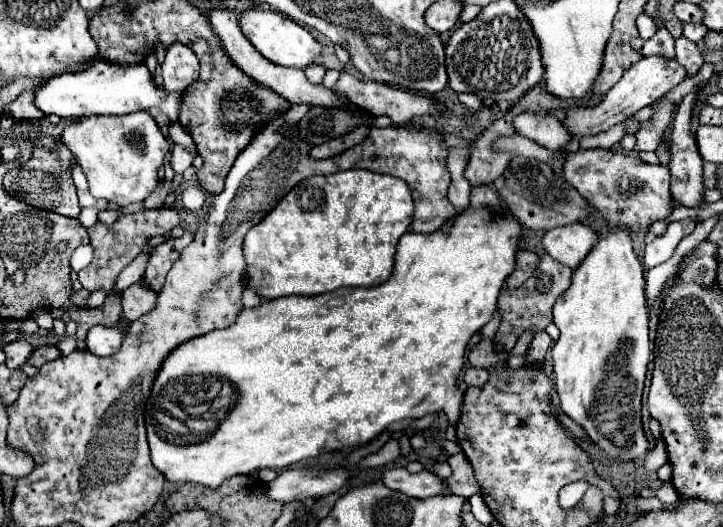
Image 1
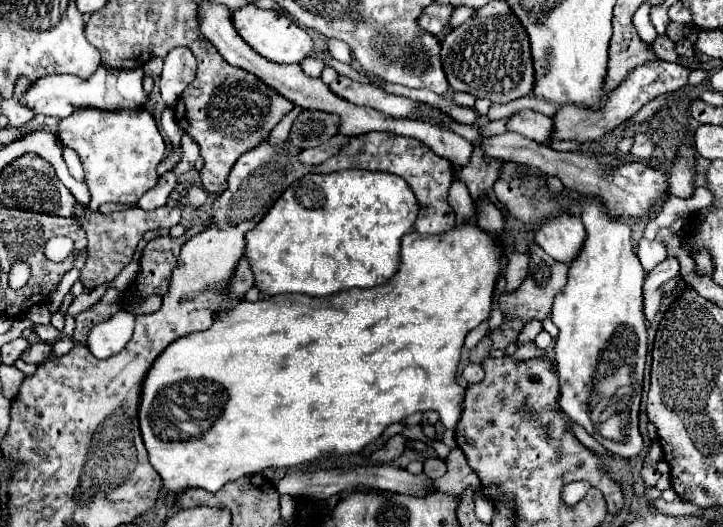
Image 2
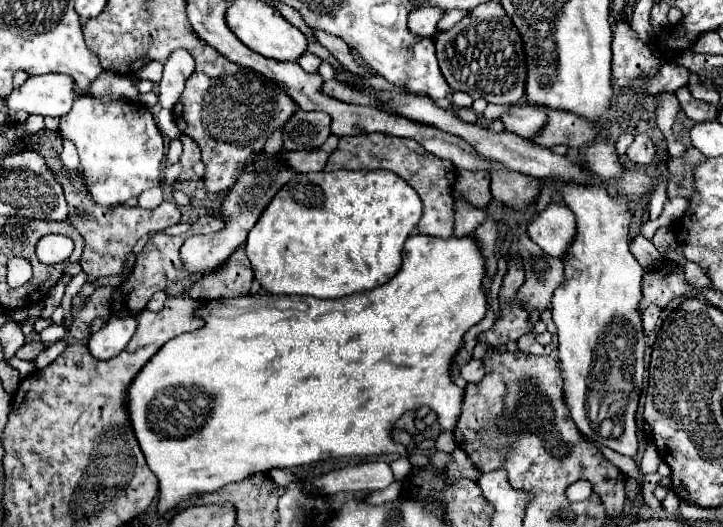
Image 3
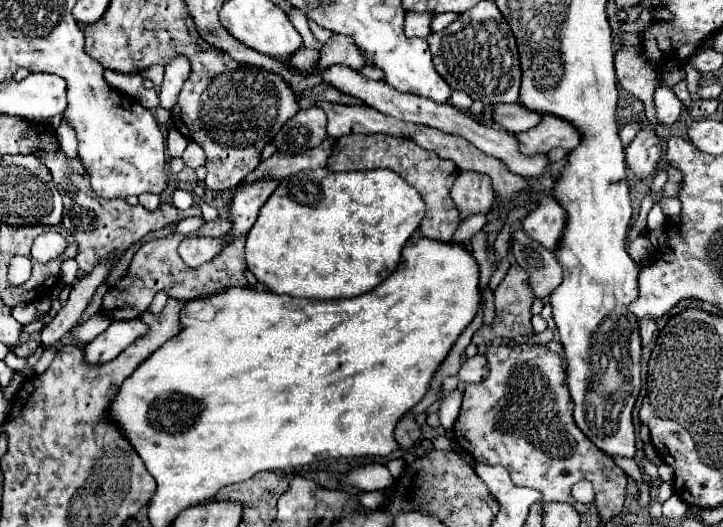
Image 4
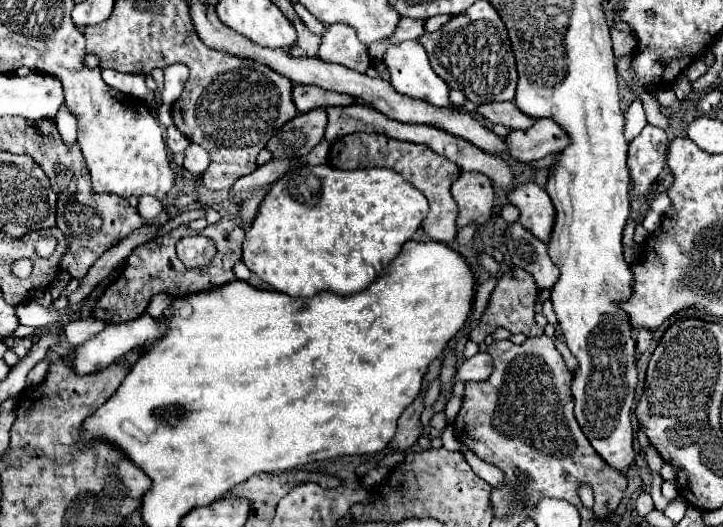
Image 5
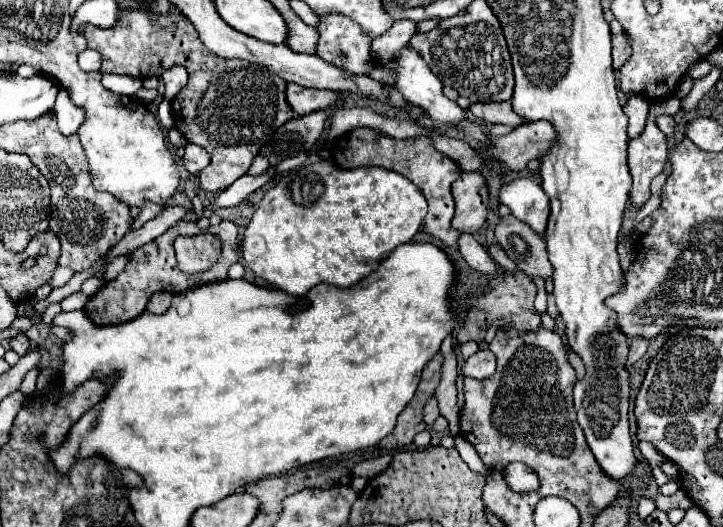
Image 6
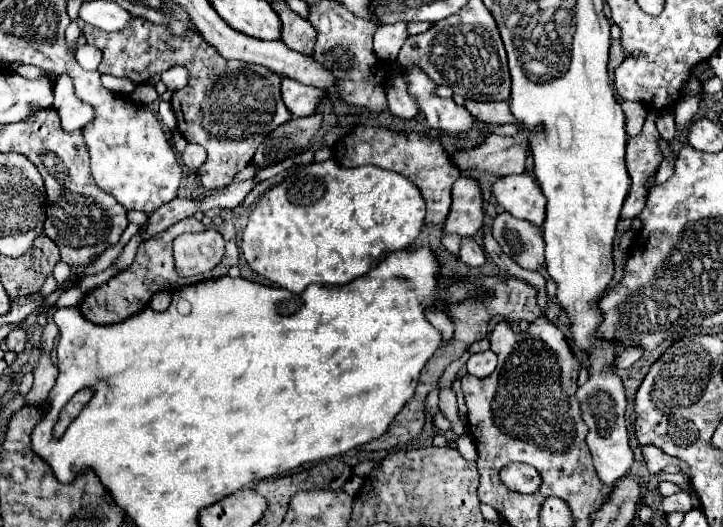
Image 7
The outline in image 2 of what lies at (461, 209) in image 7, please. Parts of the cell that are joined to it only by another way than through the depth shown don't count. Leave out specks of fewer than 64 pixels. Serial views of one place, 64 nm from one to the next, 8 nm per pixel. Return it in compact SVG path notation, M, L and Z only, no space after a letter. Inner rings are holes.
M474 148L472 160L468 166L464 166L460 172L456 172L458 180L462 180L472 196L472 200L482 200L488 196L492 184L496 182L498 174L500 174L500 160L488 158L482 154L480 148Z

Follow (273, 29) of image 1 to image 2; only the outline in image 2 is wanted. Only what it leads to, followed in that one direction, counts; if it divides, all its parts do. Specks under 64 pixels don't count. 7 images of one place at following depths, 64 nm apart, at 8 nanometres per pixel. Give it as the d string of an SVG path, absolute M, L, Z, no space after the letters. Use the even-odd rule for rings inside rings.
M248 4L244 8L232 10L232 24L250 48L254 48L260 56L274 60L278 64L294 64L294 62L298 64L312 54L312 38L306 34L306 30L276 10L262 10L258 6Z

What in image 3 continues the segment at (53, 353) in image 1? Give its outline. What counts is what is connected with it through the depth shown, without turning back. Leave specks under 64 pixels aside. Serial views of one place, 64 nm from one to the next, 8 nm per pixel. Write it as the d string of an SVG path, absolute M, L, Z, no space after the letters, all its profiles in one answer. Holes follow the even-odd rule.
M26 342L24 348L20 348L20 350L16 352L16 356L22 358L22 360L36 360L36 356L38 356L42 350L44 350L44 344L42 344L42 342Z

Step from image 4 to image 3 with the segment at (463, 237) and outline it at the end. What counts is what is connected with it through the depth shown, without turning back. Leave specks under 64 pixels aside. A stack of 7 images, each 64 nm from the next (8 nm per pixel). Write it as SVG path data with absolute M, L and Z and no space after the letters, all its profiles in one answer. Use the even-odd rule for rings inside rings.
M454 200L454 206L456 206L454 236L458 236L458 238L472 236L474 230L486 220L486 212L484 210L476 210L474 206L466 204L464 200Z

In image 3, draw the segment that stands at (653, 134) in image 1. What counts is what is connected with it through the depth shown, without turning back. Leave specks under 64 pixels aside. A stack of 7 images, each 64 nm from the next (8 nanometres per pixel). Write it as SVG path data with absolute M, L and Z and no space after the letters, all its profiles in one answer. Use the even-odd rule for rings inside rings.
M644 134L637 135L634 138L634 142L626 150L628 160L632 164L636 164L636 166L650 166L652 160L654 160L654 154L656 154L654 142Z

